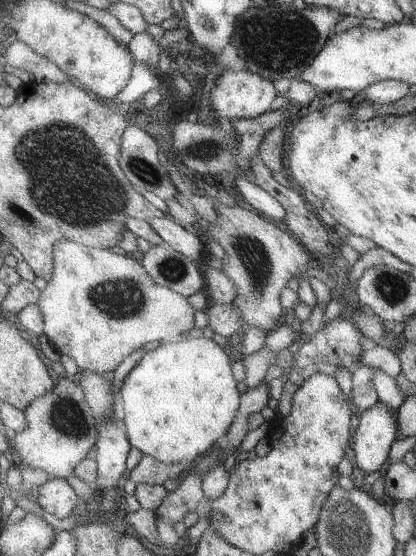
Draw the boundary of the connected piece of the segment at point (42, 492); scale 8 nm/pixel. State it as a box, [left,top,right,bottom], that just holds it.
[39,479,81,519]

